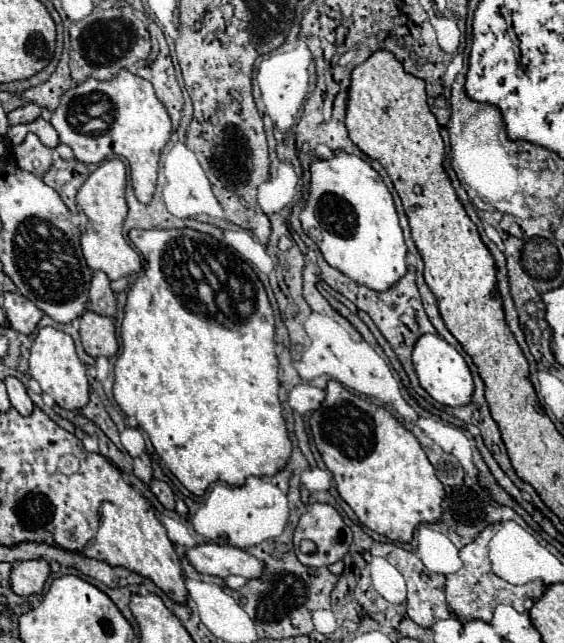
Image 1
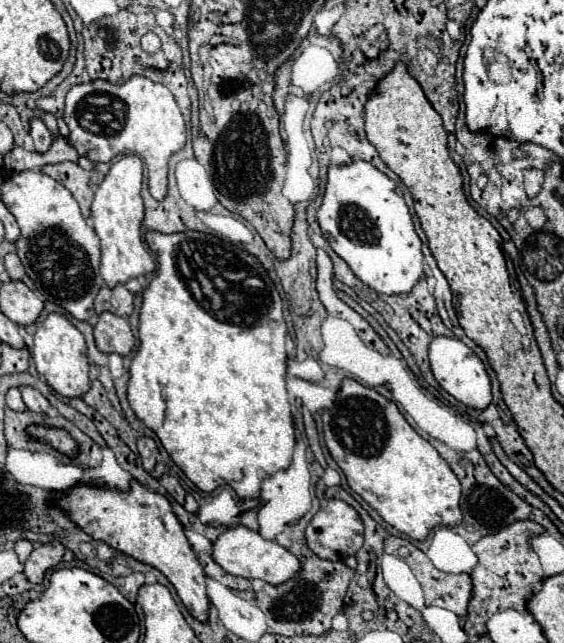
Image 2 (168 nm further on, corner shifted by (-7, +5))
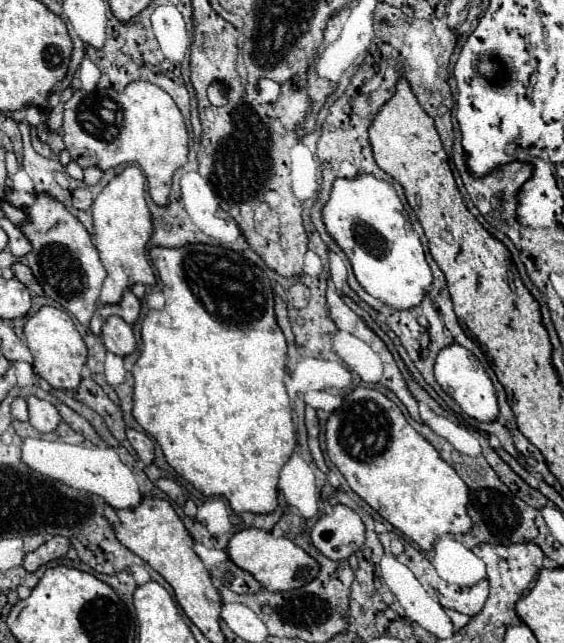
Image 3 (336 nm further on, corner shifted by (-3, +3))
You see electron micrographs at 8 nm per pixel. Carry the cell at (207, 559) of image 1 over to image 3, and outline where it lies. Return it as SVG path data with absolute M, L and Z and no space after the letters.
M243 529L233 535L229 541L227 553L235 565L247 569L265 589L269 591L293 591L309 581L313 581L319 573L319 563L305 553L299 545L295 545L289 537L275 537L269 531L261 529Z

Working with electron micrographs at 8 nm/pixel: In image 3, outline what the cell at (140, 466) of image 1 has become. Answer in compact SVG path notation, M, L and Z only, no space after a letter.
M127 429L127 439L133 445L133 449L137 451L139 459L145 465L151 465L153 463L153 441L145 433L135 431L135 429Z

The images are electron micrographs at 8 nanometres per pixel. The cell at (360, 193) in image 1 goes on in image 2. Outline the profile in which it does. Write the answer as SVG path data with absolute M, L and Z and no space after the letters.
M355 159L347 165L329 165L317 223L333 251L373 291L387 295L409 293L423 277L421 241L413 229L403 193L395 181L371 163Z

